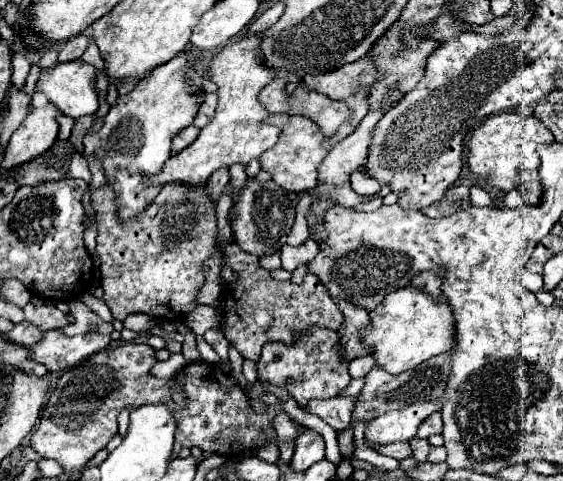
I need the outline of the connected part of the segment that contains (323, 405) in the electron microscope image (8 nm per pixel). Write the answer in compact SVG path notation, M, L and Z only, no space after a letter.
M339 395L339 397L333 397L333 399L325 399L325 401L309 401L307 411L319 415L335 431L341 431L351 421L353 405L355 405L355 399L353 397Z

